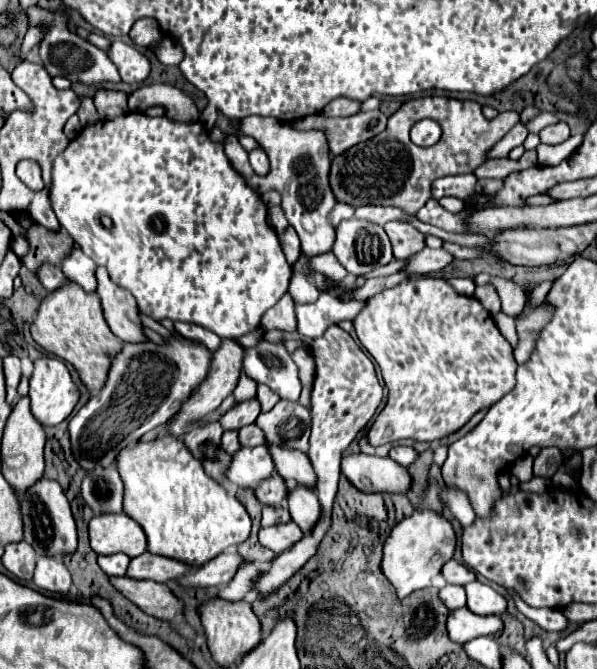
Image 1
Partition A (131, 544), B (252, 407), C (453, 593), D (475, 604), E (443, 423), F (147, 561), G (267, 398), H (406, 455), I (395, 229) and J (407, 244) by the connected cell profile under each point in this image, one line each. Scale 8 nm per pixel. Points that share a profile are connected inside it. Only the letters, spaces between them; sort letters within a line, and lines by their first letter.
A
B
C
D
E
F
G
H
I J

